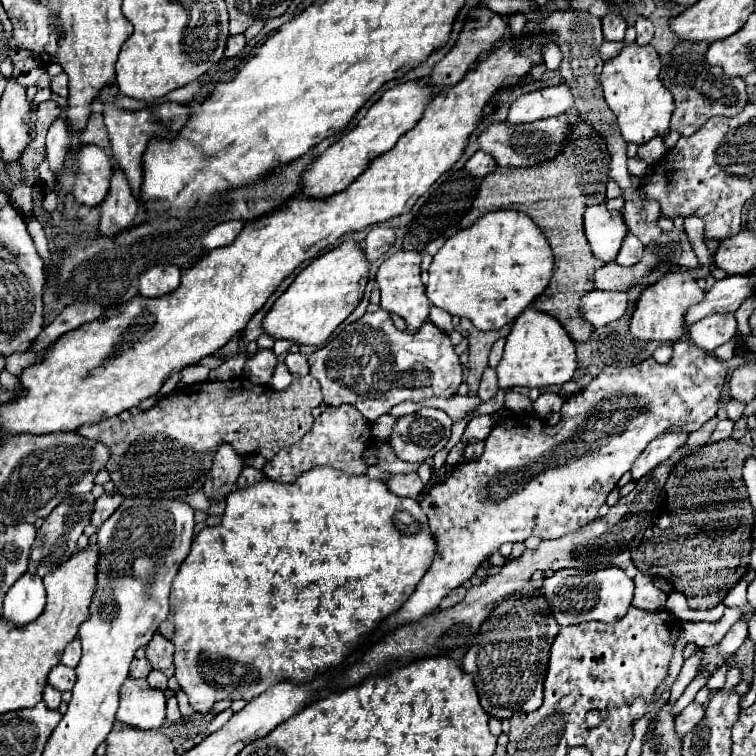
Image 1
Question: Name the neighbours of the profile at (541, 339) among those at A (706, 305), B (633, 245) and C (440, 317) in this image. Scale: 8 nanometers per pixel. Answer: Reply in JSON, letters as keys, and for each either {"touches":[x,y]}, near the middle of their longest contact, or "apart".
{"A":"apart","B":"apart","C":"apart"}

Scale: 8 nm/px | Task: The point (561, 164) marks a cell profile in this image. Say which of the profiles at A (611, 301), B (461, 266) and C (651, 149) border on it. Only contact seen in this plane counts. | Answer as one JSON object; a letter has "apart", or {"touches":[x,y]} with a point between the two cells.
{"A":{"touches":[580,312]},"B":{"touches":[540,231]},"C":"apart"}

